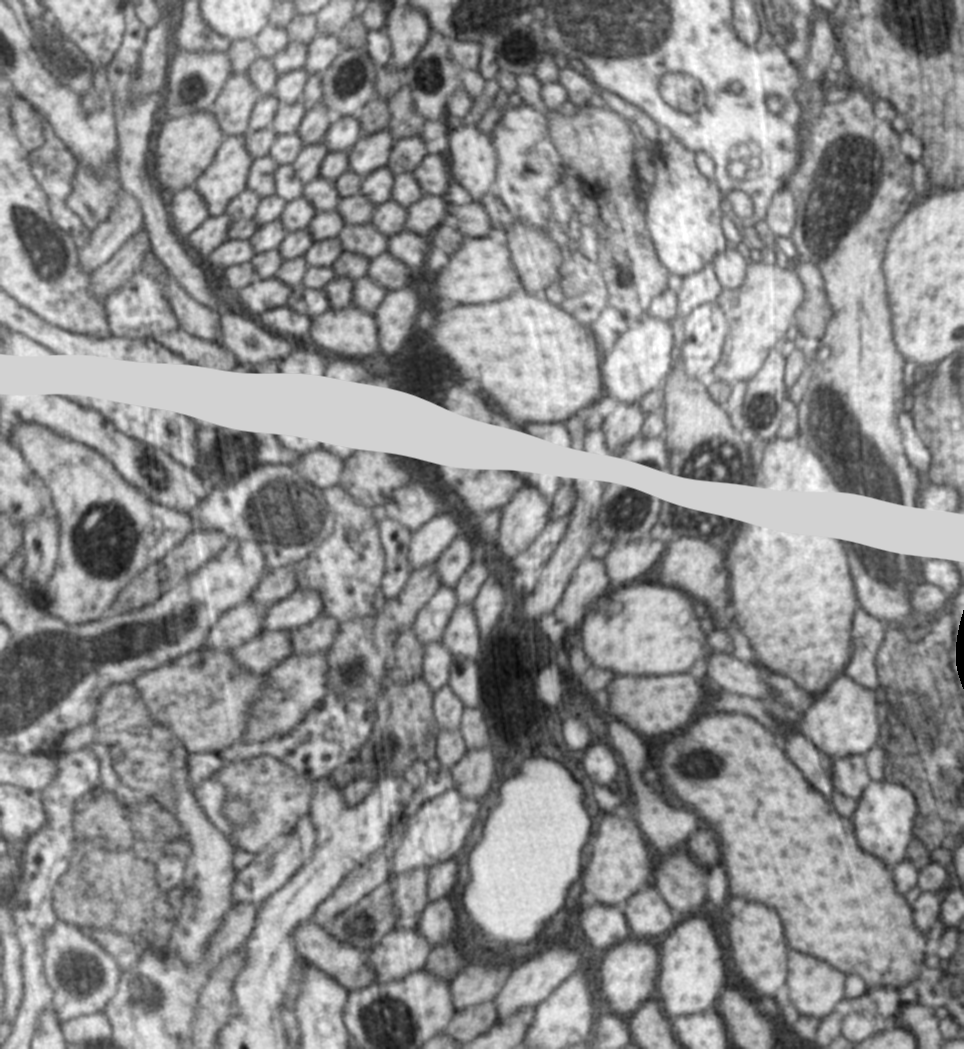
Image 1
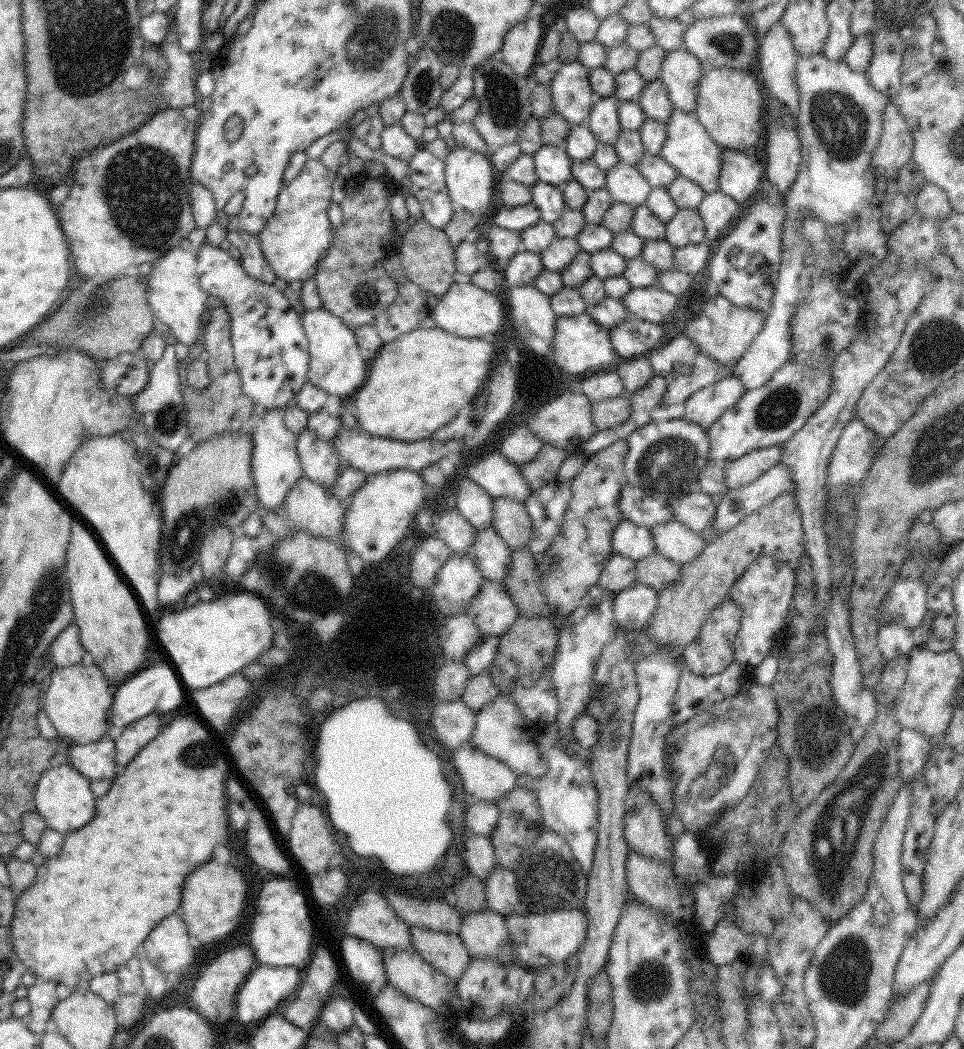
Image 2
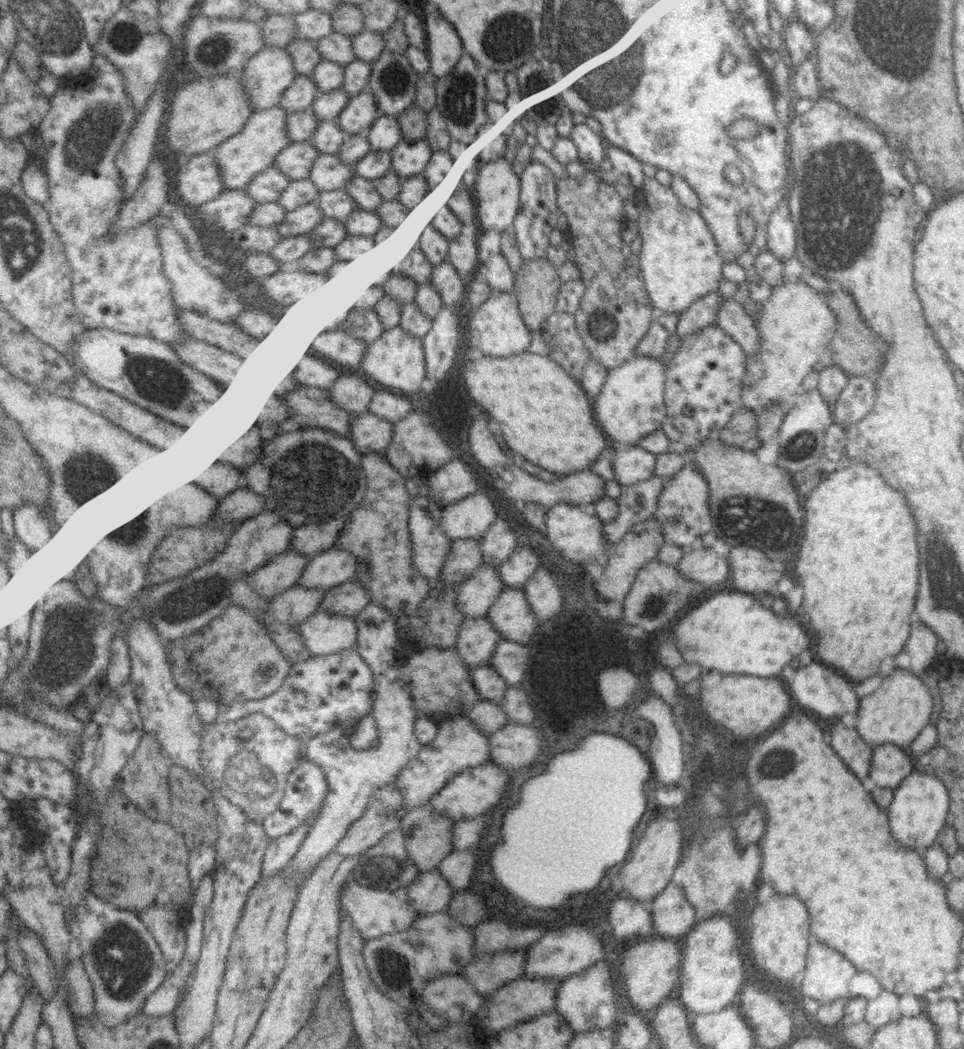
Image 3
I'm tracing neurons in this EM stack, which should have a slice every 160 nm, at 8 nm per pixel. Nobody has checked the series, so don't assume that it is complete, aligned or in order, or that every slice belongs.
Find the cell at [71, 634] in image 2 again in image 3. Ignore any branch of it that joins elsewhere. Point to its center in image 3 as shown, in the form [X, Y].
[919, 652]

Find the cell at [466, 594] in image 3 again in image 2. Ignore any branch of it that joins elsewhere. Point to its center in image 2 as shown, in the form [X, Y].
[493, 557]

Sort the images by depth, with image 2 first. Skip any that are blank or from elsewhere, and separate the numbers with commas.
2, 3, 1

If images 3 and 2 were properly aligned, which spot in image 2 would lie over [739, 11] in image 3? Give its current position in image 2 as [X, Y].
[246, 14]

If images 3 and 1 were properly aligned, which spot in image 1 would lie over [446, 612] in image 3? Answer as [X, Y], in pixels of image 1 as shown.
[428, 622]

